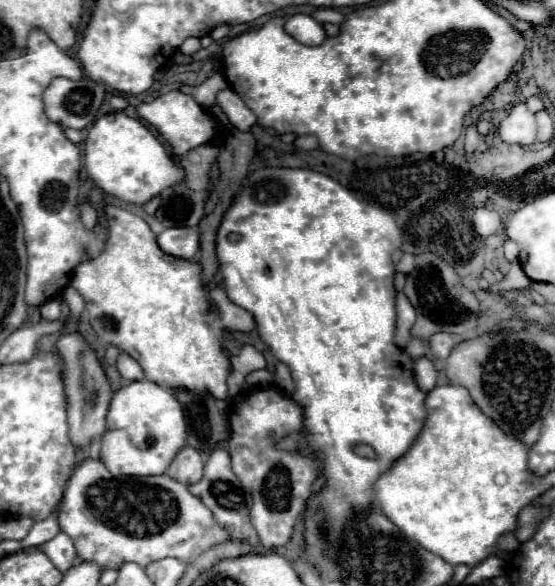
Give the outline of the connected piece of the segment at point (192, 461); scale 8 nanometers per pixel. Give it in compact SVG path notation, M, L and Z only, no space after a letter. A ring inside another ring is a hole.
M183 447L175 455L171 467L167 469L167 475L173 477L175 481L185 483L185 485L197 483L203 477L203 455L201 455L201 451L193 449L193 447Z

